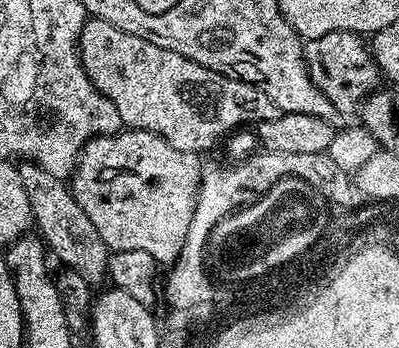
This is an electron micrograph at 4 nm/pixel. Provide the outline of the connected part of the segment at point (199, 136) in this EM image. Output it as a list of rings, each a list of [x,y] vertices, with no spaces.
[[[85,19],[78,47],[86,74],[92,79],[95,88],[103,96],[110,98],[110,102],[114,102],[114,110],[118,110],[121,125],[128,130],[141,128],[158,134],[166,138],[166,142],[170,142],[174,150],[204,154],[215,140],[222,139],[239,124],[252,126],[262,120],[278,118],[281,114],[280,108],[274,106],[270,98],[266,98],[257,84],[247,84],[235,75],[210,70],[190,58],[182,58],[182,54],[174,54],[174,50],[162,50],[162,46],[154,46],[154,42],[138,38],[138,34],[126,34],[126,30],[110,26],[110,22]]]

